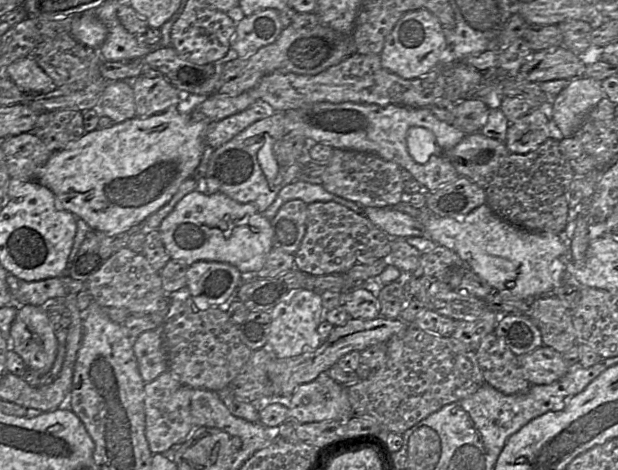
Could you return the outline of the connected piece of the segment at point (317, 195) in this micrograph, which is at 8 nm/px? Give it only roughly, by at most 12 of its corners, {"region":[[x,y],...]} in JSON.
{"region":[[297,180],[284,186],[261,214],[271,221],[290,200],[336,202],[358,214],[366,208]]}

